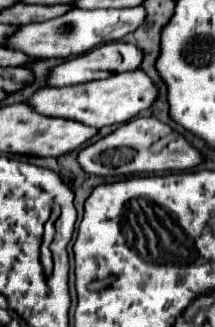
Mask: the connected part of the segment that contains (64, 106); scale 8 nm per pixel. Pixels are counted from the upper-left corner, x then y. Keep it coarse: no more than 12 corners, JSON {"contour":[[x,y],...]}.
{"contour":[[142,69],[40,89],[28,103],[48,117],[100,129],[152,107]]}

